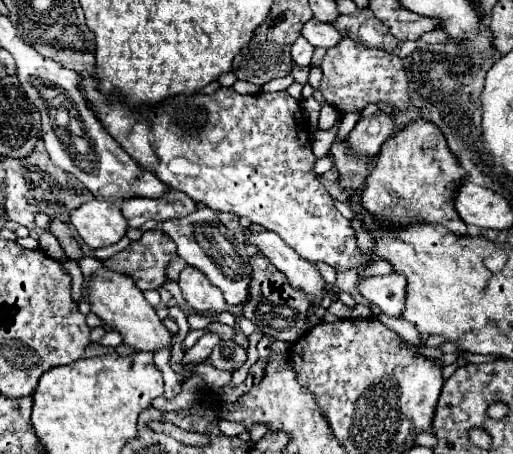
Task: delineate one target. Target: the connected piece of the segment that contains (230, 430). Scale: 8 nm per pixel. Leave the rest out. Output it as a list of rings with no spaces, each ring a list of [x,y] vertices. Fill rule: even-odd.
[[[220,420],[218,428],[220,428],[220,432],[226,434],[226,436],[238,436],[240,432],[246,430],[242,424],[236,424],[236,422],[224,422],[224,420]]]

